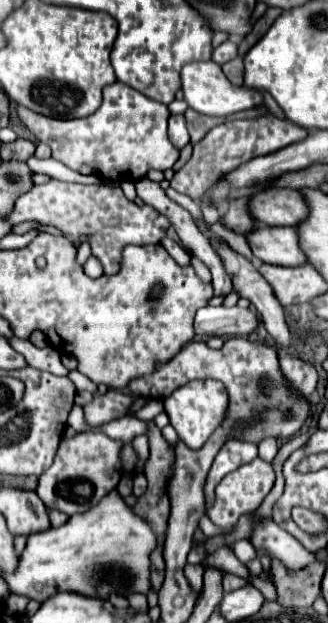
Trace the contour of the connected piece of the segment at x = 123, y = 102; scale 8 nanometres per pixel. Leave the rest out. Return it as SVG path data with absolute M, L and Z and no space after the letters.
M120 81L103 89L102 96L100 109L82 119L52 119L22 107L16 107L16 111L36 141L52 149L56 161L84 175L98 175L108 181L138 181L148 171L166 171L178 161L180 151L168 139L170 111L164 103L152 101Z

